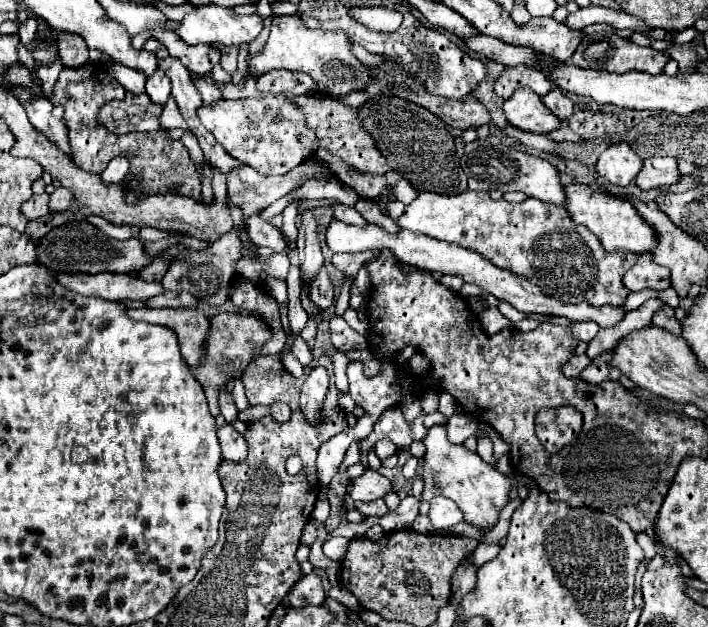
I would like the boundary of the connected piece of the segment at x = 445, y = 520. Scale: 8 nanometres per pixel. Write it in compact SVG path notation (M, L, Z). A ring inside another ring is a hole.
M436 495L432 501L430 501L430 521L436 529L450 529L452 525L460 523L460 509L458 505L454 505L454 501L442 497L442 495Z

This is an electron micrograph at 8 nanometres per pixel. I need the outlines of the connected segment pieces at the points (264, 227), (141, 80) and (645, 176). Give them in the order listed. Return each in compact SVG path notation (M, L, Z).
M254 215L254 217L250 217L246 231L248 231L248 237L258 247L270 247L274 253L286 255L286 241L278 227L270 225L268 221L262 221L258 215Z
M116 63L116 65L110 65L108 67L110 69L110 73L130 91L130 93L134 93L134 95L142 95L144 93L144 85L146 85L146 73L142 73L142 71L134 71L134 69L130 69L130 67L124 67L124 65L120 65L120 63Z
M648 157L636 177L636 185L640 189L654 189L676 183L680 177L678 165L674 157Z

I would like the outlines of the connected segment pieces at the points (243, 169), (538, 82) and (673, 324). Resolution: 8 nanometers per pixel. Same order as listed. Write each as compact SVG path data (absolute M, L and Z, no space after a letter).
M308 159L308 161L300 163L298 167L294 167L292 171L288 171L282 177L264 177L256 169L252 169L250 165L240 165L238 169L234 169L234 171L228 173L228 199L230 199L232 205L236 205L236 207L242 209L242 215L244 215L244 221L246 221L250 215L260 213L270 203L274 203L276 199L284 197L288 191L298 189L302 179L306 179L306 181L310 181L310 179L322 179L322 177L330 179L330 175L332 175L332 171L330 171L328 163L322 161L322 159Z
M528 65L506 67L494 81L494 93L502 99L508 99L520 87L530 87L540 97L544 97L552 89L550 81L546 81L546 75Z
M668 305L662 307L660 313L656 313L656 315L652 317L652 325L664 327L664 329L668 329L668 331L674 333L674 335L680 335L680 333L682 333L682 327L680 327L678 319L674 317L674 309L668 307Z

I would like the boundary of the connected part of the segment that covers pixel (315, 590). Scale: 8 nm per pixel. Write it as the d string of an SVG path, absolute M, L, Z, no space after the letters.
M316 573L302 575L296 581L296 585L292 587L288 599L290 599L290 607L294 607L294 609L302 609L308 605L322 605L326 595L324 595L320 577Z

